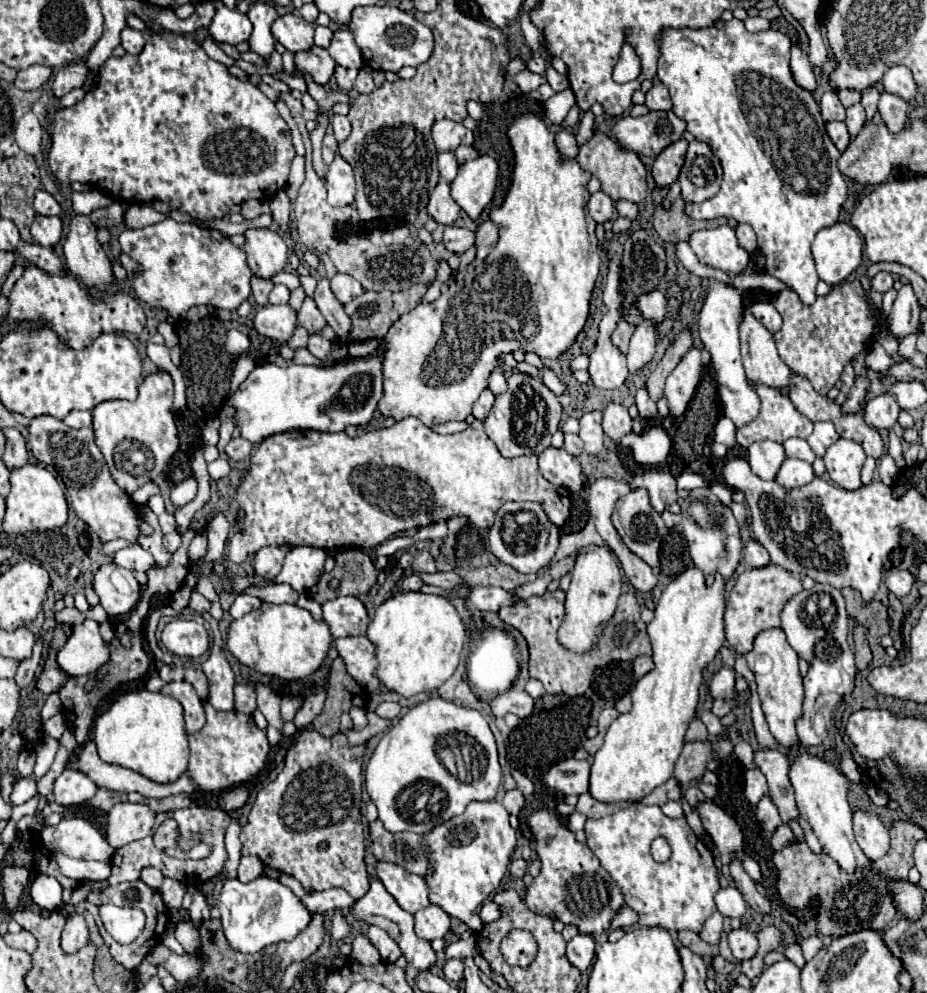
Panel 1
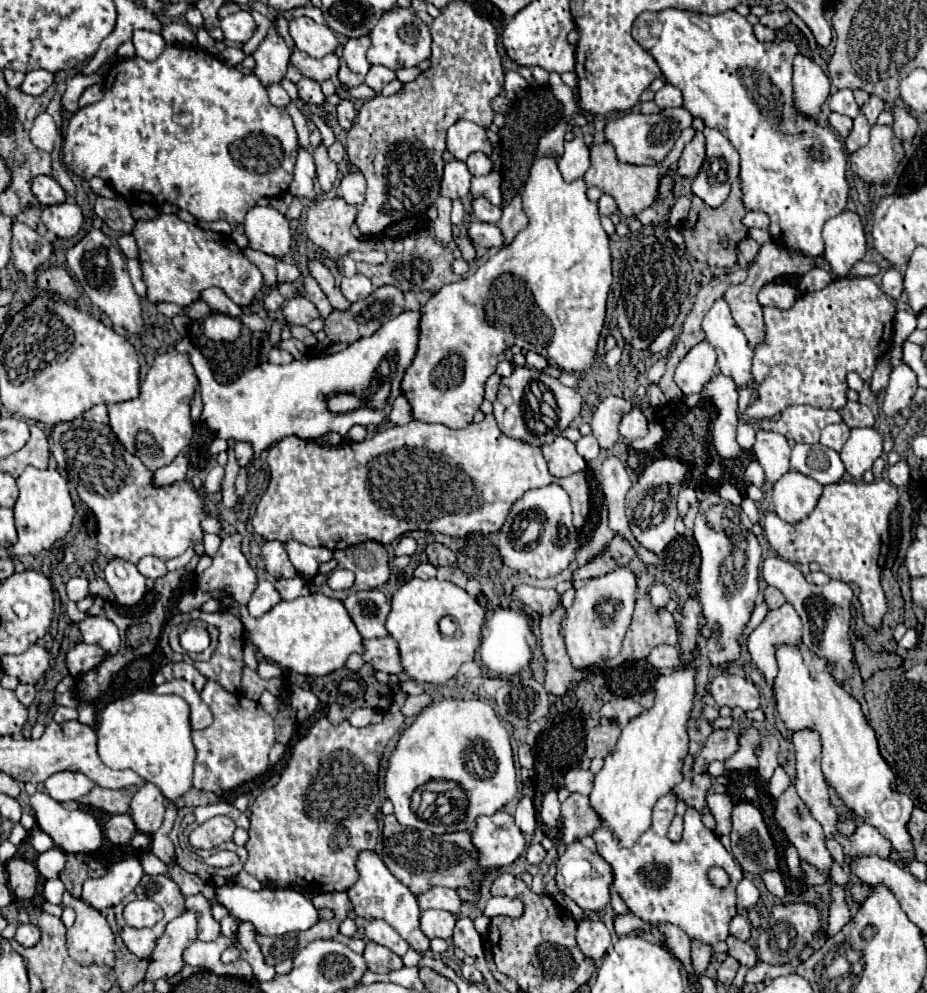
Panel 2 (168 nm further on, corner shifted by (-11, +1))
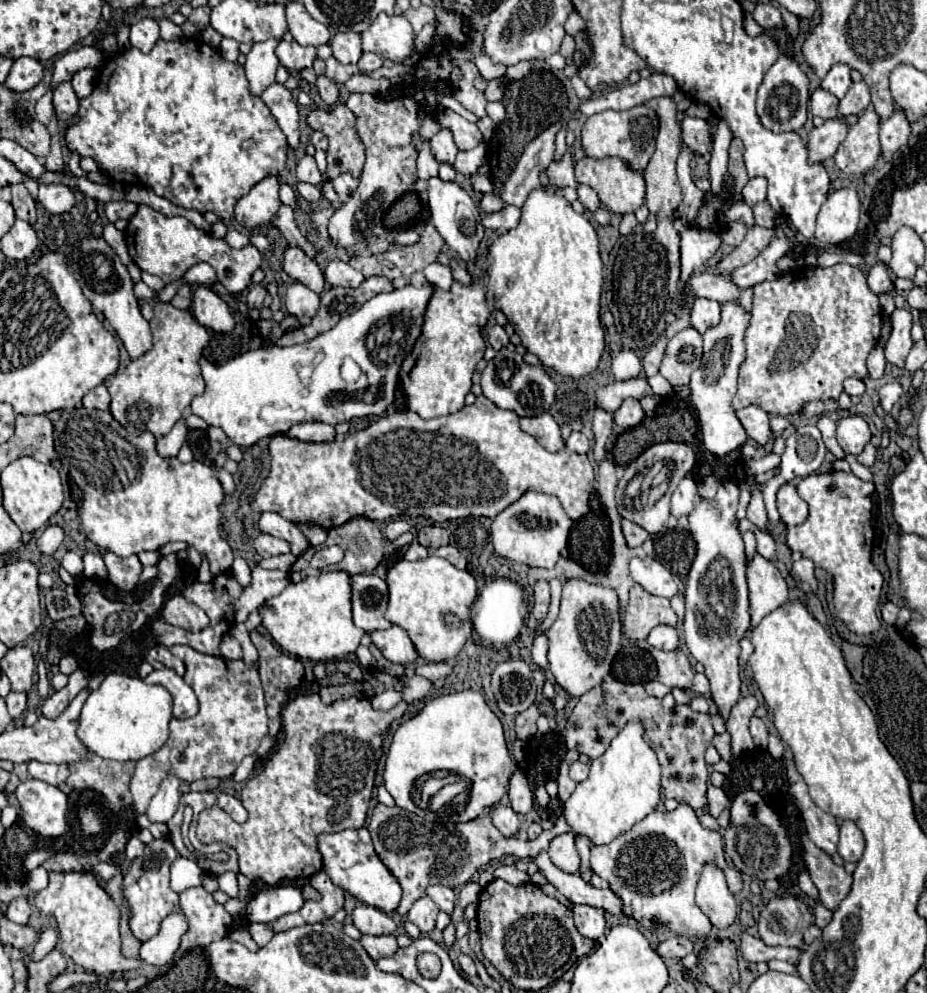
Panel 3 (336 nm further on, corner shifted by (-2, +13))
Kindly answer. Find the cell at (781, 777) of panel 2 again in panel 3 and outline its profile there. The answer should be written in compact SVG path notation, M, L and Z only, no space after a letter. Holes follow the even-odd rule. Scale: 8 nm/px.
M769 735L769 747L767 747L767 751L771 753L771 757L775 761L779 761L783 757L783 745L781 745L781 739L777 735Z

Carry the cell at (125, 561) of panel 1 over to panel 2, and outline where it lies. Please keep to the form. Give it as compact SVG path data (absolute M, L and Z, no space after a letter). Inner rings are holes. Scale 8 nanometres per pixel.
M144 557L144 559L140 559L140 563L136 567L148 579L158 579L158 577L164 577L168 573L164 561L160 561L156 557Z

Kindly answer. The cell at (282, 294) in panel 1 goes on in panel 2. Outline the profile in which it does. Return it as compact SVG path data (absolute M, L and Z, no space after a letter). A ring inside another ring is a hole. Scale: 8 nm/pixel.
M272 289L268 295L266 295L266 299L264 299L264 309L266 311L278 311L278 309L282 309L282 305L284 305L284 297L278 293L278 289Z

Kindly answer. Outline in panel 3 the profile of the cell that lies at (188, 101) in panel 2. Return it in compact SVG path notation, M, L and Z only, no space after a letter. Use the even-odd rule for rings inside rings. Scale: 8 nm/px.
M159 39L159 43L153 47L153 51L149 53L141 53L139 49L125 49L109 59L103 61L101 69L99 69L99 85L95 87L95 91L87 97L79 101L79 111L77 111L79 121L69 125L65 131L65 143L69 147L69 151L79 153L79 157L91 157L99 169L117 185L123 187L149 187L153 189L157 195L169 199L171 203L179 205L179 207L187 207L187 209L197 209L199 213L215 213L221 221L229 221L233 217L233 207L235 203L247 195L247 191L251 191L251 187L259 181L263 181L267 175L279 175L285 169L285 159L287 159L287 139L283 135L283 131L277 125L277 119L271 115L269 107L261 101L261 97L253 95L249 91L249 83L245 77L245 69L241 63L231 63L227 59L223 59L219 55L217 49L213 49L211 45L203 43L201 39L183 39L183 41L165 41Z

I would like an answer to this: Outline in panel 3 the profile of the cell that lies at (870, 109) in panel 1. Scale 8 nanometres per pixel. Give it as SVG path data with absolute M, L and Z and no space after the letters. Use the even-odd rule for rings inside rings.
M859 81L859 83L853 83L851 89L847 91L847 95L841 99L839 113L843 117L847 117L847 115L861 115L869 103L871 103L869 87L867 87L865 81Z

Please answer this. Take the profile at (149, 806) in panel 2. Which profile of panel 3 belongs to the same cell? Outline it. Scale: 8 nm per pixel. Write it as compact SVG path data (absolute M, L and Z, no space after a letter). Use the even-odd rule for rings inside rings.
M171 647L185 667L185 681L193 687L199 699L199 713L191 719L173 719L171 737L155 755L137 761L131 777L131 797L137 813L147 813L149 801L159 789L161 779L167 773L187 777L187 783L197 779L227 779L235 773L241 759L255 753L261 739L267 735L267 713L265 699L259 681L259 673L247 669L243 661L227 661L223 657L211 657L191 647Z

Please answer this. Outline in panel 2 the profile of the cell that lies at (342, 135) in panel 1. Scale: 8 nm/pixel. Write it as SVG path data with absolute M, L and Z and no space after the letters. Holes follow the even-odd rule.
M344 97L340 103L338 103L338 123L344 131L350 131L352 123L354 123L354 117L356 117L356 109L354 105Z

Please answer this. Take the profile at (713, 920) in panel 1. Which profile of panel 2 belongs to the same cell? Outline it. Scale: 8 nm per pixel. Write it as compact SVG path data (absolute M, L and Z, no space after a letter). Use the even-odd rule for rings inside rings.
M728 937L726 943L728 943L728 953L730 953L734 959L738 959L738 961L740 961L742 965L746 965L748 969L756 967L758 957L756 957L756 951L754 951L754 947L752 947L750 943L746 943L746 941L742 941L742 939L736 939L736 937Z

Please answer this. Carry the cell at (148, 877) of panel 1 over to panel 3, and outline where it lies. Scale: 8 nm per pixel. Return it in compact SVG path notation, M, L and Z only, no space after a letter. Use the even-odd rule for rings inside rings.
M131 835L129 837L129 841L127 841L127 859L129 861L133 861L133 859L137 859L137 857L141 857L143 855L143 849L145 849L145 845L139 841L139 837L137 835Z

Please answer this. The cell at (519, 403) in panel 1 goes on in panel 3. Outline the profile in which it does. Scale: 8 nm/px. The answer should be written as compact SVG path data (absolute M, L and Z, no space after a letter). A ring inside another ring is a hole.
M505 347L497 353L495 359L487 363L485 371L481 373L481 387L483 395L489 401L493 401L497 407L515 411L519 417L531 417L549 411L549 407L555 401L557 381L541 365L529 365L519 353L513 353Z

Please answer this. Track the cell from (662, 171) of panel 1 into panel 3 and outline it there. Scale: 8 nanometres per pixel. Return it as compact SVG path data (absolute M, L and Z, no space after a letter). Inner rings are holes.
M685 117L681 123L681 137L695 155L705 155L707 151L711 151L711 127L703 119Z

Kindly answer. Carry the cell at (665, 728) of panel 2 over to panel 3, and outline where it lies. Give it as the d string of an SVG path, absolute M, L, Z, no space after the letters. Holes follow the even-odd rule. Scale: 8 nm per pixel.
M629 721L611 741L609 749L591 761L589 777L577 783L577 789L565 803L565 819L575 835L587 835L595 845L611 843L657 807L661 797L661 769L655 749L643 735L643 723Z

